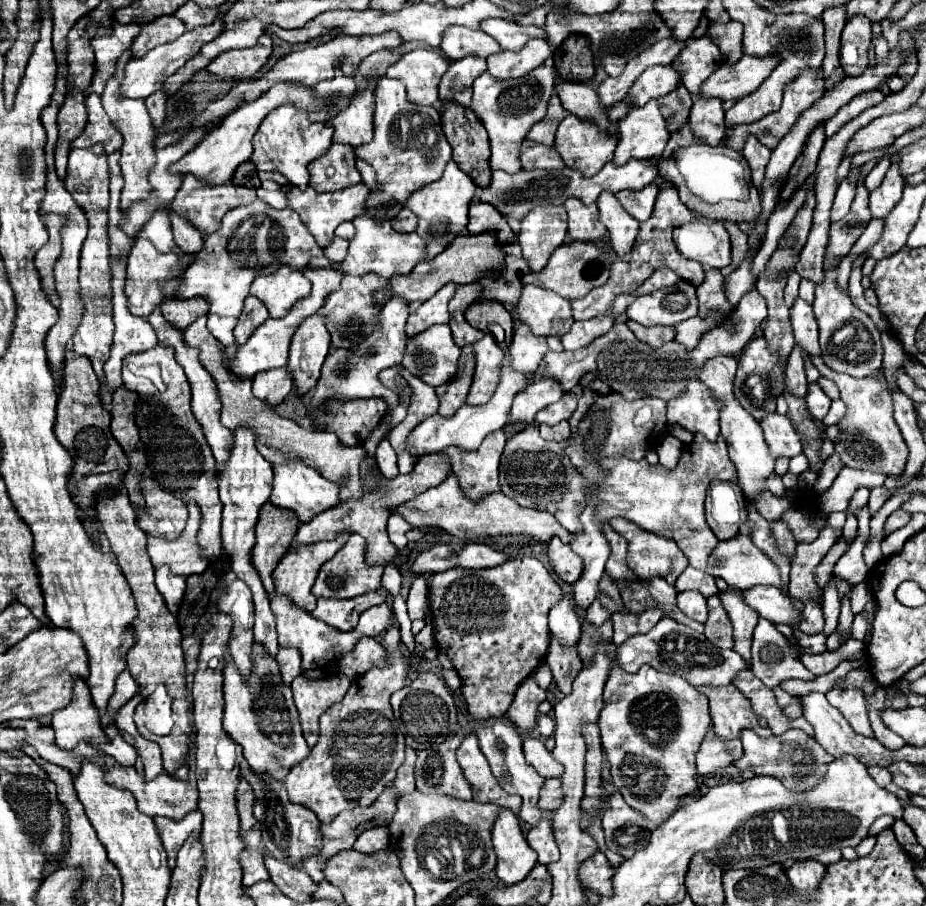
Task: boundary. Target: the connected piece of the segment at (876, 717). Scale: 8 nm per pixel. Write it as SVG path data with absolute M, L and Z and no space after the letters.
M871 709L869 721L871 721L871 727L873 727L875 737L877 737L887 749L901 749L901 747L905 745L905 741L903 741L899 735L895 735L895 733L883 723L879 709Z

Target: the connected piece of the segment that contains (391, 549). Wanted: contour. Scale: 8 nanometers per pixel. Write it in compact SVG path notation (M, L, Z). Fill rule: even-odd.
M429 453L429 455L423 455L417 461L415 469L407 475L397 475L395 479L389 479L389 481L367 479L365 487L369 489L369 493L363 499L341 501L337 507L331 507L331 509L319 513L317 517L313 517L309 523L301 523L299 531L295 535L295 543L315 543L319 539L331 539L333 535L337 535L341 531L351 531L351 533L359 533L361 537L367 539L367 551L365 551L365 561L367 563L387 565L387 563L395 561L397 565L403 565L407 561L409 551L405 549L403 555L397 555L395 545L387 537L389 509L413 499L417 493L423 493L429 487L435 487L435 485L443 483L449 477L449 473L451 473L451 459L445 453Z

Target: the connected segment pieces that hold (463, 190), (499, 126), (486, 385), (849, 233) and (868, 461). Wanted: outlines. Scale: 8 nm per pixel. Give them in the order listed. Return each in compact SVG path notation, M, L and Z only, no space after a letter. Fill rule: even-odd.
M451 159L443 171L443 177L435 183L429 183L429 185L423 185L421 189L413 191L407 201L403 203L403 207L411 209L419 223L417 223L417 233L419 237L425 241L427 245L427 259L433 259L435 255L439 255L447 245L453 243L455 239L455 233L465 229L467 227L467 217L469 217L469 205L475 197L475 181L463 173L459 169L459 165Z
M547 61L539 67L535 67L531 73L517 77L517 79L499 81L485 71L483 75L479 75L473 81L473 101L469 107L475 111L475 115L481 119L483 127L489 133L489 141L491 141L489 163L491 163L493 171L501 169L507 173L517 173L521 169L519 151L521 151L521 145L523 145L529 129L535 123L539 123L547 113L547 103L555 89L553 73L555 73L553 63Z
M485 335L481 341L473 343L473 351L475 351L475 377L473 377L473 385L469 389L469 397L467 403L469 405L481 405L487 403L491 393L495 391L497 383L499 383L499 367L501 367L501 359L503 359L503 349L497 345L497 341L493 339L493 335Z
M861 177L857 183L857 195L851 205L851 211L841 221L831 223L829 245L827 245L827 253L825 253L827 261L843 259L849 253L849 249L853 247L853 243L857 241L857 237L863 233L865 225L871 221L867 199L869 199L869 191L865 189L863 177Z
M809 355L811 363L821 371L823 377L837 383L841 391L841 399L847 405L847 415L839 421L841 437L835 445L835 451L841 455L841 461L847 467L855 469L869 469L877 473L885 473L889 477L899 477L905 471L907 461L907 445L901 437L901 431L893 419L893 397L885 383L875 377L855 379L851 375L841 375L831 371L819 355ZM877 399L877 401L875 401Z

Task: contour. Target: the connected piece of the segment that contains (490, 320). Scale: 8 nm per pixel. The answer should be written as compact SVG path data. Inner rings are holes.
M477 301L473 303L467 313L465 313L465 319L469 325L481 329L481 331L487 331L489 325L497 323L505 329L505 333L509 335L513 331L513 319L511 319L511 313L501 305L501 303L491 303L491 301Z

